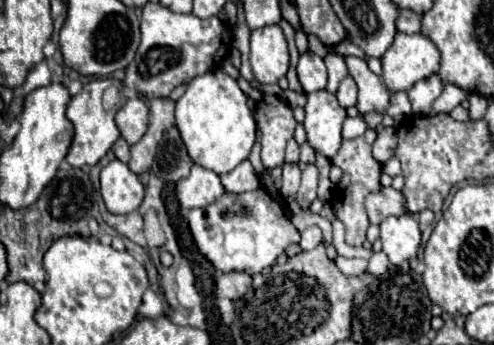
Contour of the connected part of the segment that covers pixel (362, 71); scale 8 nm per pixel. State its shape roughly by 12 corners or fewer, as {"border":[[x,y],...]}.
{"border":[[346,57],[360,115],[386,113],[390,91],[364,59]]}

